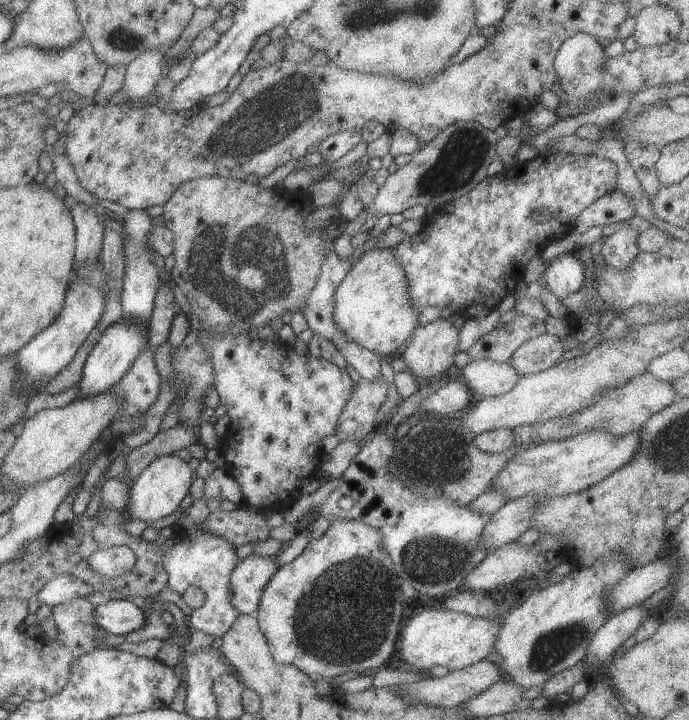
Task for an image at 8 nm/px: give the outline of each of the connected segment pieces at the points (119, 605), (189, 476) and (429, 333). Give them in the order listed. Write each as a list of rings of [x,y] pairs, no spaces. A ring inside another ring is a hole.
[[[130,599],[111,600],[98,605],[95,610],[96,624],[110,634],[126,636],[141,629],[147,618],[148,615],[144,613],[140,602],[132,602]]]
[[[164,455],[153,460],[134,480],[130,480],[129,505],[126,512],[129,520],[156,522],[164,516],[180,510],[180,502],[190,492],[190,486],[196,478],[196,472],[190,469],[188,462],[177,455]]]
[[[439,317],[430,323],[420,324],[413,334],[410,344],[403,347],[398,355],[407,364],[409,372],[414,374],[420,382],[426,384],[443,376],[450,366],[454,365],[454,356],[460,351],[461,330],[454,326],[450,318]]]

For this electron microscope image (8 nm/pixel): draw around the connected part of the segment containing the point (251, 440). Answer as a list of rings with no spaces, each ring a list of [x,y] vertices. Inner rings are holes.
[[[202,333],[201,343],[211,356],[213,369],[215,370],[214,386],[216,386],[222,404],[226,404],[228,408],[227,414],[230,417],[228,431],[222,434],[220,442],[220,451],[226,462],[226,471],[232,475],[234,480],[240,485],[243,500],[246,504],[250,504],[252,508],[271,513],[284,510],[286,507],[288,508],[294,498],[299,494],[301,488],[300,479],[308,478],[309,476],[312,477],[319,470],[322,462],[322,448],[320,448],[318,444],[320,444],[320,441],[326,438],[326,436],[335,434],[342,411],[348,399],[352,396],[353,388],[355,387],[354,381],[348,375],[346,368],[340,368],[324,359],[322,356],[315,357],[309,354],[297,354],[292,346],[285,344],[281,340],[279,341],[278,338],[272,341],[264,341],[260,338],[250,340],[248,334],[241,334],[240,336],[212,336],[211,333]]]

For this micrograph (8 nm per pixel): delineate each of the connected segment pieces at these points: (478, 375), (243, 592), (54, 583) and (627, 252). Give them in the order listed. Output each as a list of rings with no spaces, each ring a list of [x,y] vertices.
[[[490,359],[468,363],[463,368],[463,374],[476,400],[510,392],[521,377],[512,363],[501,363]]]
[[[250,555],[242,559],[232,571],[229,597],[239,613],[258,616],[262,593],[281,567],[276,561],[277,557]]]
[[[58,576],[47,581],[37,595],[41,604],[53,607],[76,597],[88,596],[94,590],[95,588],[90,583],[78,578]]]
[[[624,228],[604,238],[601,248],[604,258],[602,264],[614,267],[617,271],[628,270],[634,257],[640,251],[636,240],[639,234],[634,229]]]

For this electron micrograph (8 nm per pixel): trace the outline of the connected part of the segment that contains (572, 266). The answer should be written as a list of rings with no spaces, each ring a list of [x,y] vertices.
[[[566,253],[552,260],[552,264],[543,274],[548,289],[557,298],[566,298],[578,292],[586,280],[586,266],[575,253]]]

